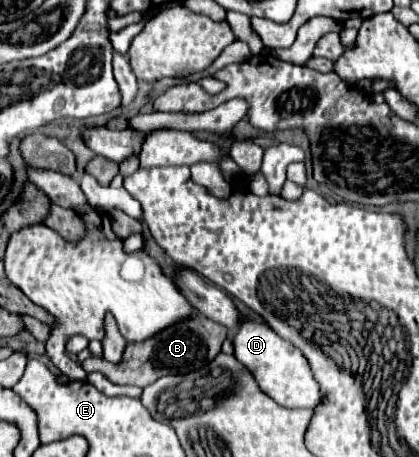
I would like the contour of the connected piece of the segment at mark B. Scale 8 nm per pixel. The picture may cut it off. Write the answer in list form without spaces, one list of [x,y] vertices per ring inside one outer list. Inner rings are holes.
[[[195,311],[191,317],[177,321],[175,325],[169,325],[167,329],[163,329],[163,333],[149,337],[147,341],[125,345],[123,361],[119,361],[119,365],[109,363],[107,359],[99,359],[99,373],[103,373],[117,385],[147,387],[149,383],[153,383],[163,375],[181,375],[205,367],[221,351],[221,343],[225,341],[225,337],[227,329],[223,325]]]

